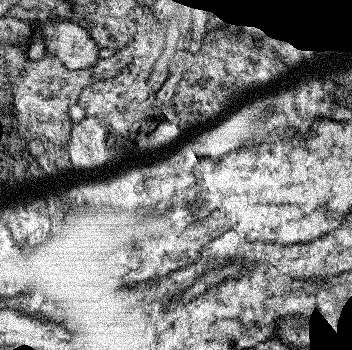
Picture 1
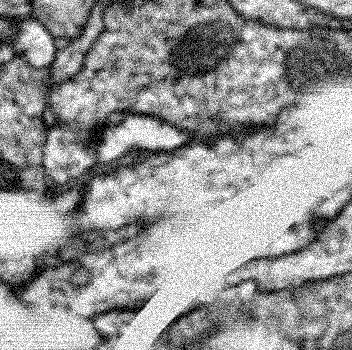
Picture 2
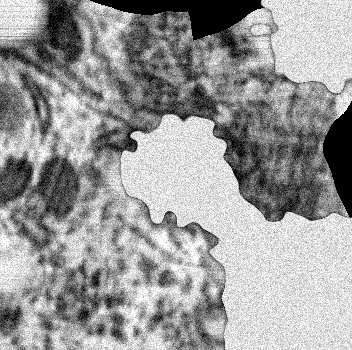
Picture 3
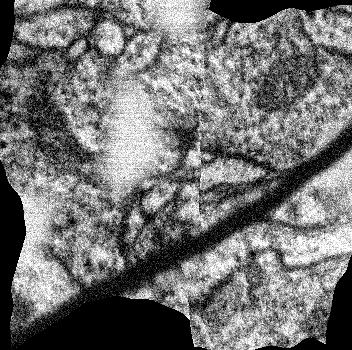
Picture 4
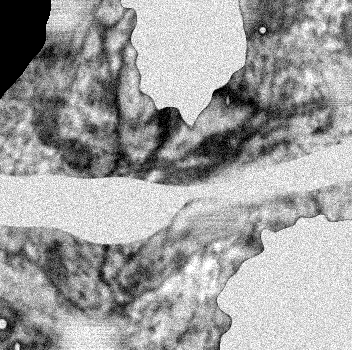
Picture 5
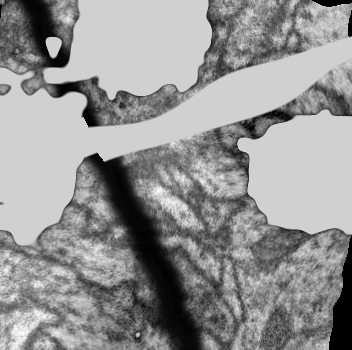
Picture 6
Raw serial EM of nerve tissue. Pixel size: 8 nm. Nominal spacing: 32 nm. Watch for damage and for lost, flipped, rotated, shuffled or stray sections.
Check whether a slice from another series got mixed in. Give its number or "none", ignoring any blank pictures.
3

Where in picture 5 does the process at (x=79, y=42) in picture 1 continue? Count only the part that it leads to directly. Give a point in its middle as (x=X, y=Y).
(x=111, y=8)

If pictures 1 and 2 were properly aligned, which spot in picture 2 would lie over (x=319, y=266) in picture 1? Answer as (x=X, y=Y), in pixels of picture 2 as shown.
(x=308, y=272)

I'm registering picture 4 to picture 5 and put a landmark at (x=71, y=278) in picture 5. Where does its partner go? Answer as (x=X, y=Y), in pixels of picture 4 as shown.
(x=85, y=258)

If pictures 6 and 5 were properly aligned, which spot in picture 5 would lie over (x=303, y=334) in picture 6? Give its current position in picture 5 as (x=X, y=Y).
(x=24, y=260)

